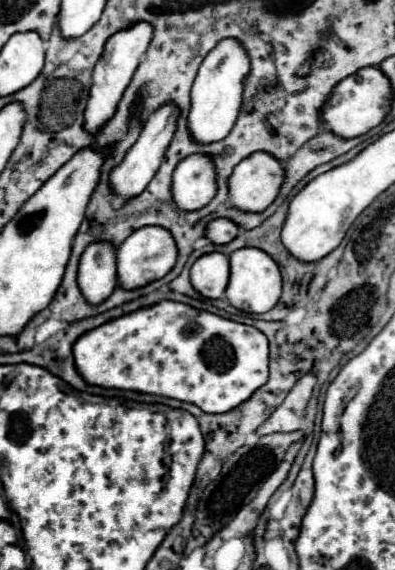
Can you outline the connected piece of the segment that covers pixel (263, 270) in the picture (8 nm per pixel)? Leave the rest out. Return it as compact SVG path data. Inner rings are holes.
M253 247L237 249L229 255L229 265L231 265L231 275L225 297L235 309L245 313L265 313L267 309L275 307L275 301L279 301L279 293L281 293L279 267L265 251Z

